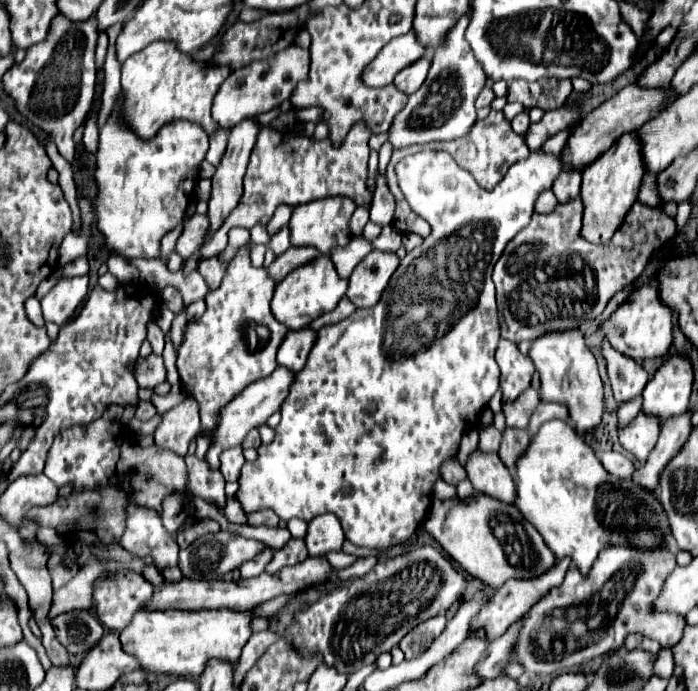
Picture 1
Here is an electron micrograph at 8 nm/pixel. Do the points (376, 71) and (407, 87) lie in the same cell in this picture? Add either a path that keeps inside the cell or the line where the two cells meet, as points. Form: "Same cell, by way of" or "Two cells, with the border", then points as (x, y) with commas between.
Two cells, with the border (393, 84), (396, 75), (402, 69), (408, 67), (408, 65), (420, 59), (428, 49)

